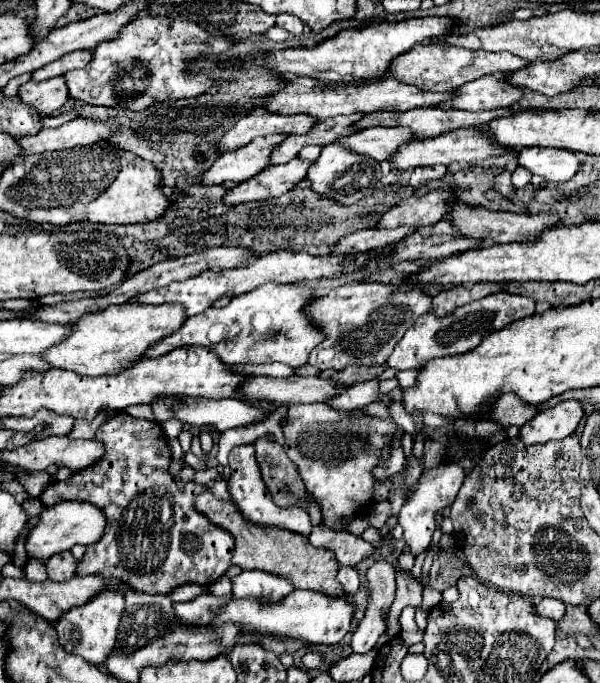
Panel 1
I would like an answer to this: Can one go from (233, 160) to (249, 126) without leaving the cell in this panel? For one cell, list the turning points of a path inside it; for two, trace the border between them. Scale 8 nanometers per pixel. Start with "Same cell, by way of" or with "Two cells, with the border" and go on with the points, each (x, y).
Two cells, with the border (222, 153), (233, 150), (233, 148), (244, 147), (245, 144), (251, 143), (258, 137), (266, 138), (268, 135), (273, 134), (288, 134), (289, 136)

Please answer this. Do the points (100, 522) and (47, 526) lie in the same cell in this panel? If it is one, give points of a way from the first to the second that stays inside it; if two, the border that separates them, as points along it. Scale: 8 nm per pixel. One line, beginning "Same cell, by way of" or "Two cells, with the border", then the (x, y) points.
Same cell, by way of (53, 520)

